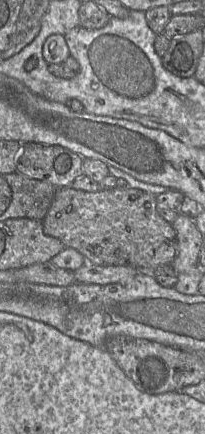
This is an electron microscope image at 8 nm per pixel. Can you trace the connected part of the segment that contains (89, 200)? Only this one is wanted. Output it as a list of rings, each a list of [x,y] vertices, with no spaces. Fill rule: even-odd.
[[[73,187],[57,188],[50,208],[42,220],[46,235],[59,239],[65,247],[80,252],[87,263],[100,266],[128,265],[139,273],[151,273],[158,266],[171,264],[177,254],[176,232],[157,212],[155,195],[141,189],[112,188],[86,192]]]

